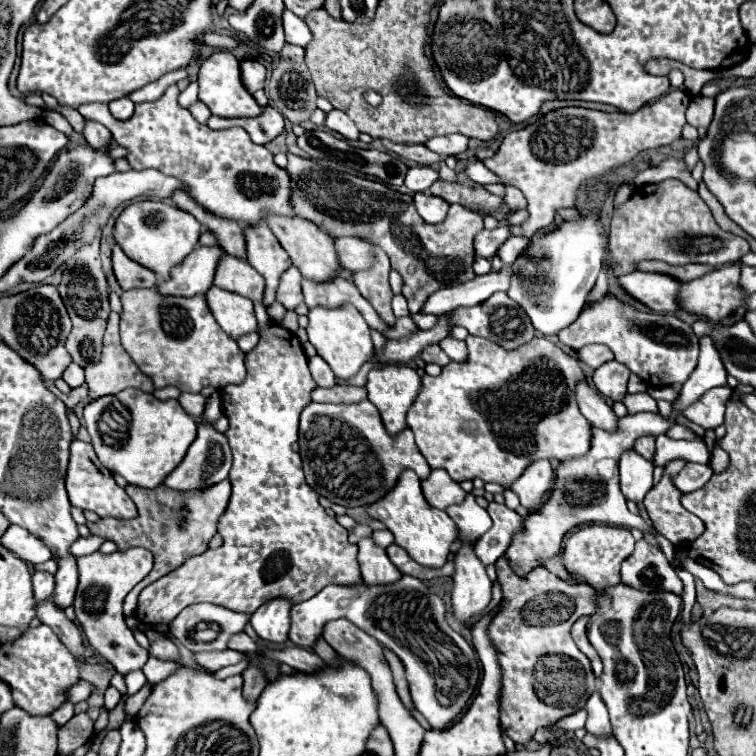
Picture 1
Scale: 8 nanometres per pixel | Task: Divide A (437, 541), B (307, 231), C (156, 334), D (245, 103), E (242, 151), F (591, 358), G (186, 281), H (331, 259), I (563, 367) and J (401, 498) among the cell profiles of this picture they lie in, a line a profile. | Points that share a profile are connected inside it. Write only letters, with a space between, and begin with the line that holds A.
A J
B H
C
D
E
F
G
I

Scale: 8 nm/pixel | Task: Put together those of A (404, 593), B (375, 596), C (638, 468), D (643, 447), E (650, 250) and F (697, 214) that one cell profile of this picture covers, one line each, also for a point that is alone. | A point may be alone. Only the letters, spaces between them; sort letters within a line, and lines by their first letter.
A B
C
D
E F

